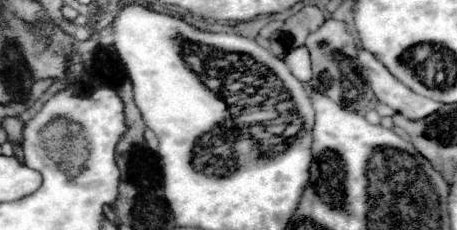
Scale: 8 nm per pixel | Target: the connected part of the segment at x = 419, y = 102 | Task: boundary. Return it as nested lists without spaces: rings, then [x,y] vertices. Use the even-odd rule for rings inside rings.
[[[359,49],[357,59],[363,67],[363,75],[367,83],[371,85],[375,97],[381,103],[389,105],[391,109],[395,109],[397,113],[401,113],[403,117],[413,119],[413,121],[423,119],[441,107],[437,101],[417,95],[409,87],[399,83],[399,79],[395,79],[369,51]]]

